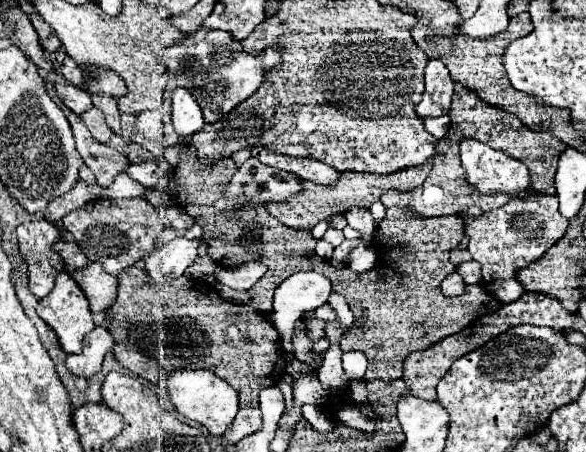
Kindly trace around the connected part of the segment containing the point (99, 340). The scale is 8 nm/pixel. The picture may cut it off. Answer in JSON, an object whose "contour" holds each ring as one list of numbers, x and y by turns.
{"contour":[[105,316,101,324,97,324,83,340,83,352,81,354,69,354,67,356,67,370,77,376,93,376,101,370,103,356,113,348,113,336,109,332,111,318]]}

